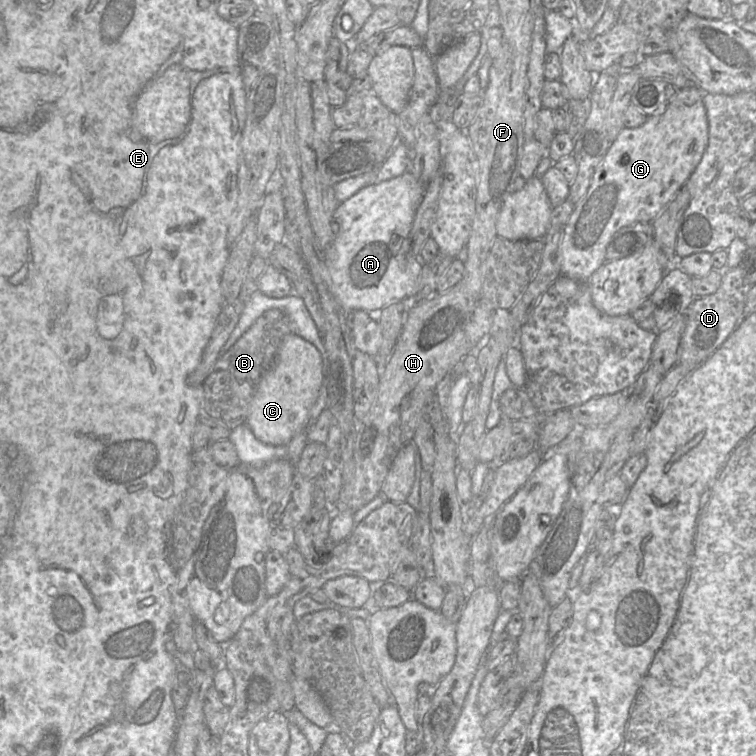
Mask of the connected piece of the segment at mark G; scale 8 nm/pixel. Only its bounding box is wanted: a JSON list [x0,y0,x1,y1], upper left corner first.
[556,85,708,282]

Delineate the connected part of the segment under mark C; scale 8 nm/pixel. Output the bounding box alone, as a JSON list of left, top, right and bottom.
[246,333,323,446]

